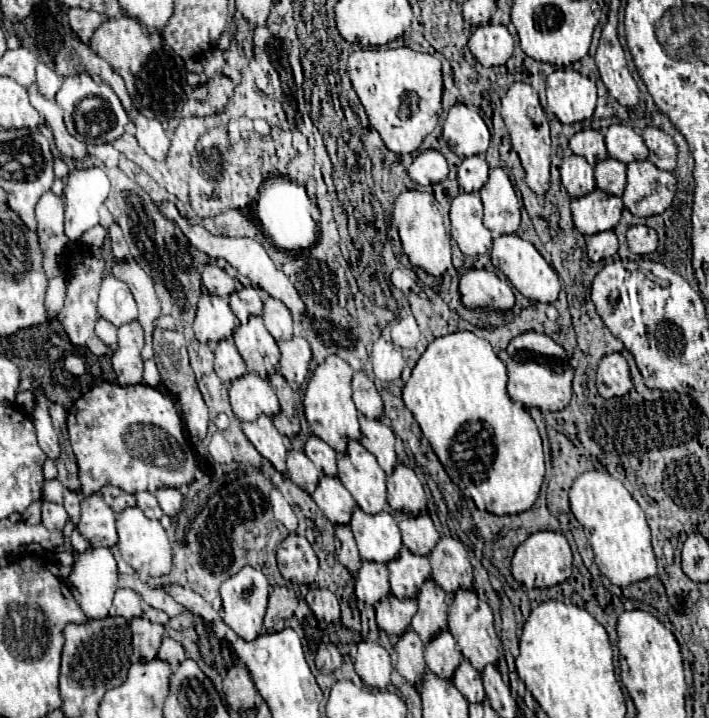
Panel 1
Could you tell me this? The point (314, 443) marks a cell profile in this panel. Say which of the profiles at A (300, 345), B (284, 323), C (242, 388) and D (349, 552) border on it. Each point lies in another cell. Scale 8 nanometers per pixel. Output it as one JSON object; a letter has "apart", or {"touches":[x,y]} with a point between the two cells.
{"A":"apart","B":"apart","C":"apart","D":"apart"}

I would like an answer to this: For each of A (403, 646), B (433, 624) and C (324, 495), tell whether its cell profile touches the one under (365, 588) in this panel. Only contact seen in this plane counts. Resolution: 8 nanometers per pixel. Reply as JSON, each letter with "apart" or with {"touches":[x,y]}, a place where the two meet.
{"A":"apart","B":"apart","C":"apart"}

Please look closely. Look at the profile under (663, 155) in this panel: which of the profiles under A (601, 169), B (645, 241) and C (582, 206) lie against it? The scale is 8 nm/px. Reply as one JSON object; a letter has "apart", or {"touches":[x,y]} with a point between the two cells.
{"A":"apart","B":"apart","C":"apart"}

